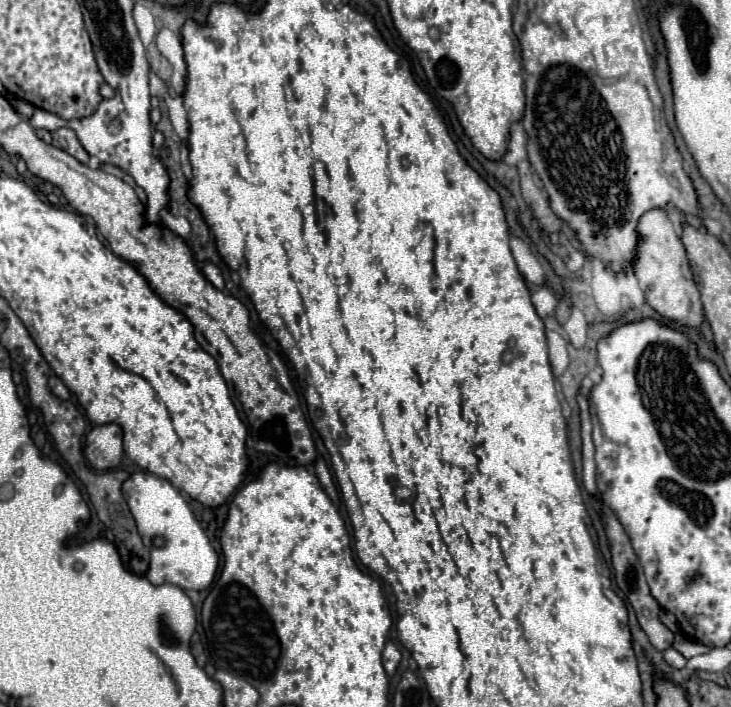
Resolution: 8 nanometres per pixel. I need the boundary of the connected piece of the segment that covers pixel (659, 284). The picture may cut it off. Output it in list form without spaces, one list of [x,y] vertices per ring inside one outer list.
[[[651,209],[645,213],[637,227],[639,233],[639,247],[635,259],[635,275],[639,287],[645,293],[647,303],[667,321],[677,323],[679,327],[693,327],[699,329],[703,323],[703,305],[699,299],[697,283],[693,281],[689,261],[685,255],[685,247],[677,237],[669,217],[661,209]]]

